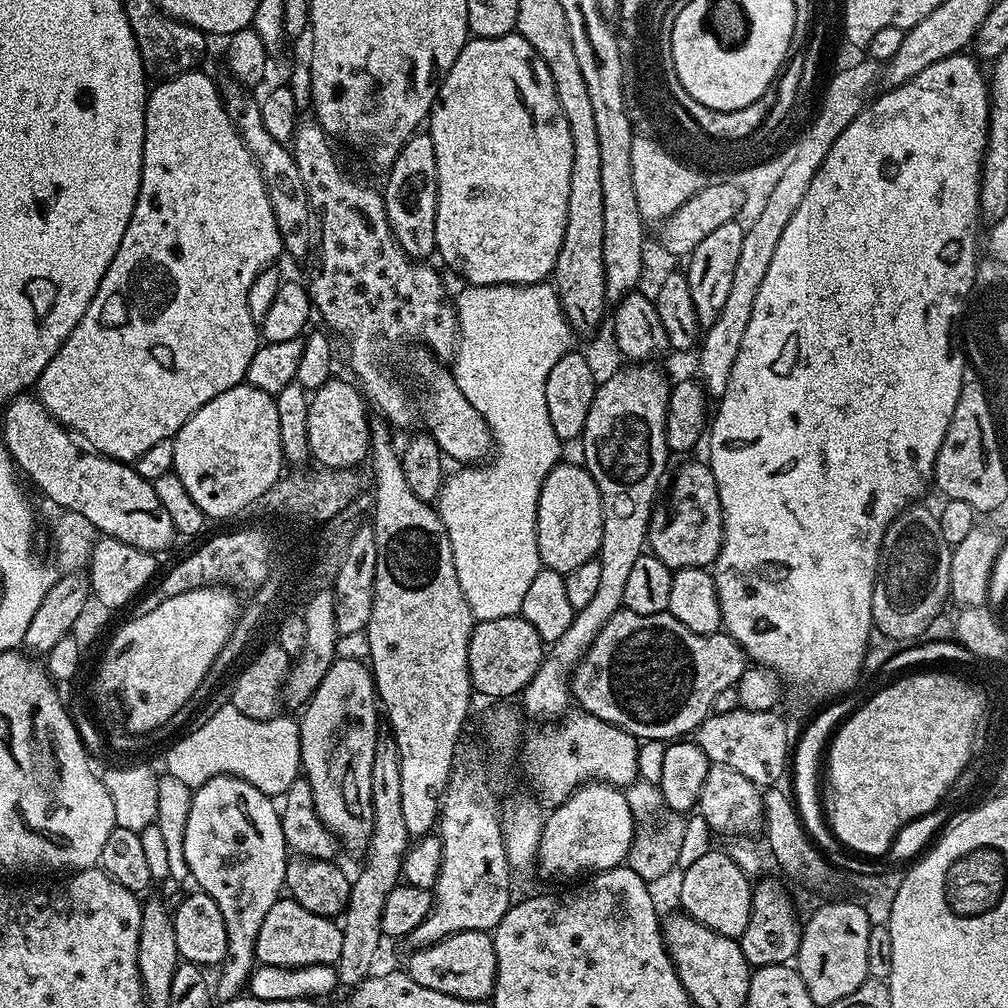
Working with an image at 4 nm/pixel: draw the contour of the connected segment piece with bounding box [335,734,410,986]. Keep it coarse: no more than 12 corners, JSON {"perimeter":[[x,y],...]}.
{"perimeter":[[396,739],[370,766],[368,862],[342,913],[339,983],[373,975],[410,847]]}

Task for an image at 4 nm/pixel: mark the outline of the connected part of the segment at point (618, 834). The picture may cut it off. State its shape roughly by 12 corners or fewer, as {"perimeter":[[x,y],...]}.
{"perimeter":[[582,784],[547,813],[538,872],[576,882],[627,861],[623,791]]}

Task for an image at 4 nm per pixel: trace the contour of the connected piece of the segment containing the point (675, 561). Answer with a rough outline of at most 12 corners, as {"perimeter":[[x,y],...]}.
{"perimeter":[[711,466],[676,472],[648,524],[667,568],[707,568],[724,541]]}

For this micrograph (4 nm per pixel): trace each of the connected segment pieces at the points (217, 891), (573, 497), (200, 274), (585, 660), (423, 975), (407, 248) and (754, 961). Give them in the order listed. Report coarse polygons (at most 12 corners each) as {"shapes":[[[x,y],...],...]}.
{"shapes":[[[193,791],[185,860],[226,921],[220,1000],[248,987],[290,849],[273,797]],[[583,463],[542,482],[541,565],[565,573],[597,559],[604,511]],[[204,70],[38,399],[134,462],[245,383],[285,251]],[[615,612],[576,665],[583,711],[637,741],[695,733],[742,678],[721,630]],[[487,931],[456,932],[417,948],[418,986],[487,1001],[496,955]],[[427,134],[387,169],[386,218],[421,262],[436,252],[438,162]],[[778,881],[752,889],[738,937],[753,969],[792,964],[802,920]]]}

